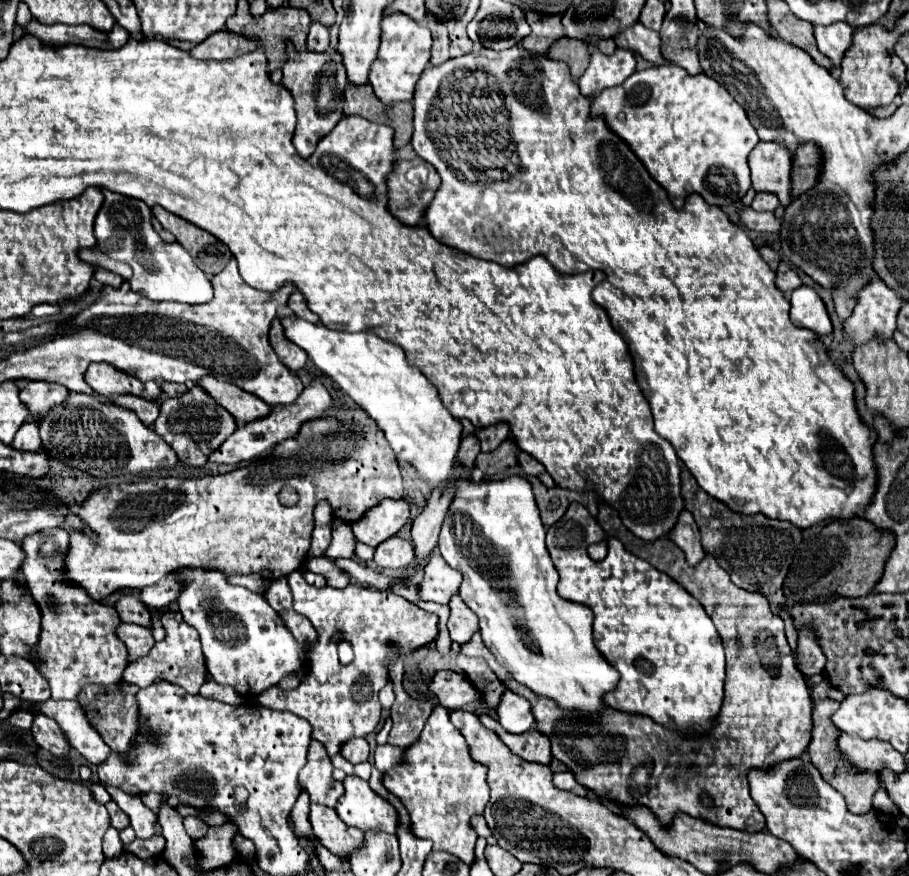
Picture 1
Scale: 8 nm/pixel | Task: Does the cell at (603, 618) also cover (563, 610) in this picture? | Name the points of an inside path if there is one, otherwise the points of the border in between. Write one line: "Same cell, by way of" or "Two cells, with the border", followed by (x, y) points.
Two cells, with the border (558, 571), (559, 582), (557, 591), (561, 599), (588, 605), (594, 613), (594, 644), (605, 658)

